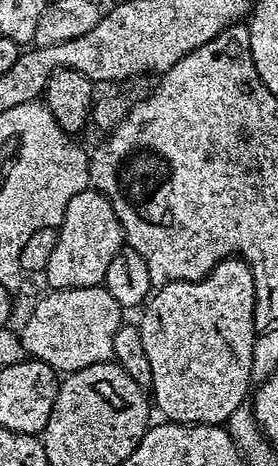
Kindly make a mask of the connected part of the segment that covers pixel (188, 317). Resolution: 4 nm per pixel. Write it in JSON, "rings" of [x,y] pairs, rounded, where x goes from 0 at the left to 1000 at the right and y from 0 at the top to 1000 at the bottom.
{"rings":[[[824,554],[719,601],[572,612],[504,674],[496,702],[540,777],[558,882],[565,876],[594,903],[626,910],[817,912],[842,880],[881,873],[878,856],[896,856],[914,824],[906,770],[928,715],[914,700],[914,588],[896,567]]]}

